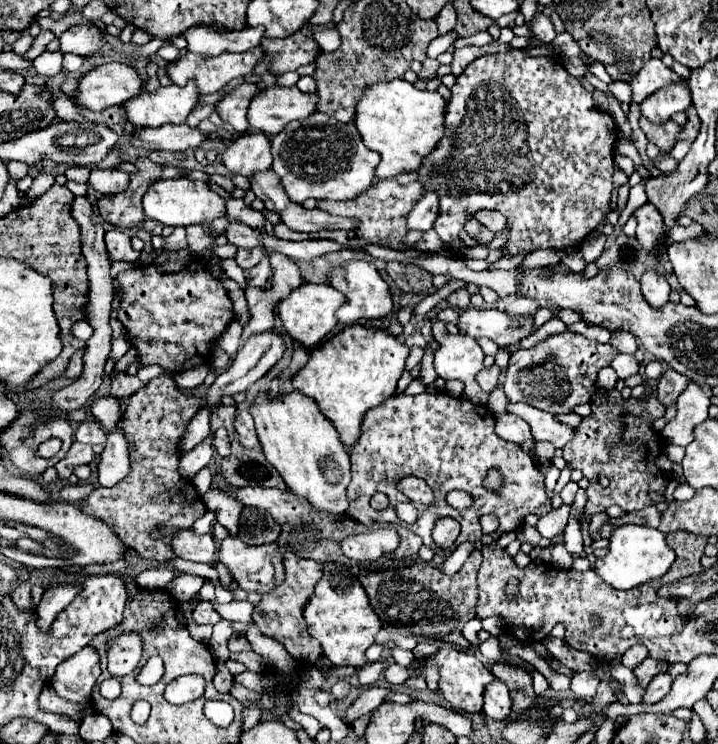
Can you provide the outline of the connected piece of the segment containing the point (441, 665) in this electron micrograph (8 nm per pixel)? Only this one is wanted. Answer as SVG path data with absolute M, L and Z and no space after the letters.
M442 645L428 659L440 671L438 693L442 695L442 699L446 701L446 705L452 711L458 711L458 713L478 713L478 711L482 711L484 685L488 685L490 681L494 681L494 675L490 673L490 669L486 669L482 665L482 661L476 655L472 655L466 649L458 649L458 647L452 647L452 645Z

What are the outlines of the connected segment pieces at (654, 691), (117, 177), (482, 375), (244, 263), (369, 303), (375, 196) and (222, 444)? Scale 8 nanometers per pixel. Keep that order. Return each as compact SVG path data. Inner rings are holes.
M658 673L658 675L650 681L642 703L644 703L644 705L652 705L652 703L660 701L660 699L670 691L670 683L672 683L672 681L674 681L674 679L672 679L670 673Z
M92 169L88 185L100 195L110 195L110 193L124 191L128 187L128 179L130 179L130 175L124 171L118 171L118 169L106 169L106 171Z
M494 363L494 365L490 365L490 367L484 367L484 369L478 373L476 381L478 381L478 385L480 385L486 393L490 393L490 391L496 387L498 377L500 377L500 367Z
M264 247L238 249L238 253L236 253L236 263L238 263L242 269L250 269L250 267L258 265L262 257L264 257Z
M350 261L350 263L342 265L340 269L332 271L330 283L348 297L348 303L336 311L336 317L342 325L354 325L364 319L384 319L394 311L388 283L380 277L380 273L376 271L376 267L372 263Z
M386 179L386 181L376 181L364 195L358 195L358 199L346 201L346 203L334 203L334 201L318 201L316 207L334 215L342 215L342 217L356 217L358 223L354 225L354 235L364 239L366 243L372 245L384 245L390 247L394 251L408 251L414 249L406 245L404 237L410 231L406 217L408 213L414 209L416 201L424 197L422 185L418 181L412 181L408 185L400 185L396 179Z
M220 427L216 431L216 435L214 435L214 447L216 447L216 451L218 451L220 457L230 455L230 441L228 441L228 433L226 433L224 427Z

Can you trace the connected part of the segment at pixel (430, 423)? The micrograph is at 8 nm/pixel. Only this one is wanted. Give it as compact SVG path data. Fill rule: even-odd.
M436 391L436 393L420 393L420 395L394 395L390 399L386 399L382 405L374 407L368 411L368 415L364 417L362 421L362 435L360 439L356 441L356 445L352 445L350 449L350 459L352 459L352 481L348 485L348 515L358 521L358 523L364 523L368 525L368 521L376 521L376 511L370 507L370 499L374 493L382 491L390 497L390 511L382 511L378 513L378 519L380 521L388 521L388 519L394 519L394 505L396 503L402 503L402 493L396 489L396 483L402 479L402 477L408 477L408 475L414 475L414 477L420 477L428 483L428 487L432 487L434 491L434 503L430 505L422 505L422 503L416 503L416 509L418 509L418 523L412 525L412 531L416 535L420 535L424 539L424 545L430 547L432 551L436 553L442 553L446 555L446 549L438 549L432 541L432 527L434 523L440 519L440 517L452 517L462 525L462 531L458 535L458 541L464 543L464 541L470 541L474 539L472 543L482 543L482 545L488 545L488 543L494 543L502 533L508 533L508 531L516 531L524 517L530 515L530 513L536 513L536 515L546 515L550 509L552 509L552 503L546 495L546 487L544 487L544 475L538 471L534 459L530 453L524 453L516 443L512 441L504 441L496 435L494 431L494 415L490 413L490 409L486 405L474 405L470 403L468 399L464 397L452 397L448 395L446 391ZM496 467L500 469L500 473L504 475L504 485L500 491L488 491L482 487L482 481L486 479L486 473ZM452 489L462 489L462 491L468 491L472 497L474 497L474 507L472 509L464 509L464 511L456 511L452 509L448 503L446 503L446 493L452 491ZM484 513L492 513L500 519L500 527L490 533L490 535L484 535L478 527L478 517L482 517Z

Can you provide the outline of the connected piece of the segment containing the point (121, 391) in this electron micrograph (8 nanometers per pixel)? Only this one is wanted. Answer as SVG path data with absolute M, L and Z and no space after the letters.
M112 371L110 373L110 393L118 399L130 397L132 393L142 387L142 381L136 375L128 375L126 371Z

